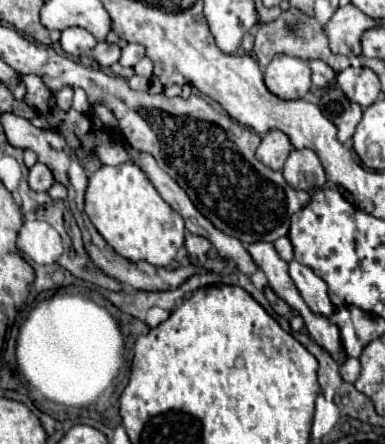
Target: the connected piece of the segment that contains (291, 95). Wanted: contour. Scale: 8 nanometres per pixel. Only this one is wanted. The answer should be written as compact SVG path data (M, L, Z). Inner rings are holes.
M279 54L265 68L265 86L283 100L303 98L311 88L311 70L305 60Z

